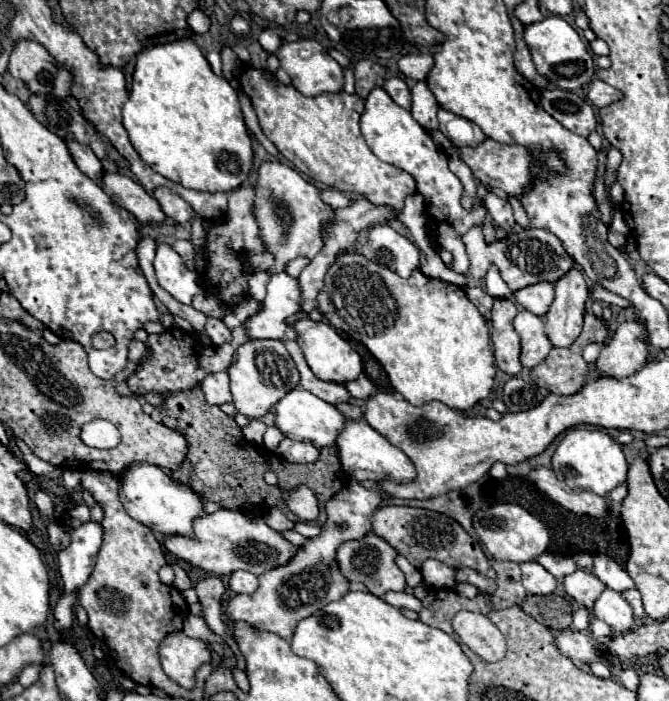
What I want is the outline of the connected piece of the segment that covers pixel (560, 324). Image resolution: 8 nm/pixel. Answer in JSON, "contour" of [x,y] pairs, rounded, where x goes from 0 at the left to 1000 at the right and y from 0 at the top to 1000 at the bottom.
{"contour":[[[857,379],[830,405],[830,428],[815,448],[815,476],[833,496],[848,496],[862,485],[871,468],[874,434],[880,428],[880,411],[871,388]]]}

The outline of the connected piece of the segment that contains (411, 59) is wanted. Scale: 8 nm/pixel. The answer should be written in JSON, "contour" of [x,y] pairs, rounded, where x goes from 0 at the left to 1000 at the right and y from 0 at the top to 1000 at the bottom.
{"contour":[[[608,77],[596,86],[596,100],[617,114],[635,114],[647,97],[644,77]]]}

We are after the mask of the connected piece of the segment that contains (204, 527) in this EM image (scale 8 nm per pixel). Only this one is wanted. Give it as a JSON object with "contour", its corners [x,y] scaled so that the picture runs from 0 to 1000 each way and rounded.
{"contour":[[[330,725],[318,733],[306,733],[303,739],[288,745],[288,759],[291,770],[277,765],[250,765],[250,785],[256,785],[256,790],[262,790],[265,796],[324,822],[342,822],[354,813],[369,813],[387,822],[402,810],[432,805],[432,799],[447,787],[447,779],[435,776],[429,767],[423,767],[420,759],[399,750],[393,739],[372,736],[357,728]]]}

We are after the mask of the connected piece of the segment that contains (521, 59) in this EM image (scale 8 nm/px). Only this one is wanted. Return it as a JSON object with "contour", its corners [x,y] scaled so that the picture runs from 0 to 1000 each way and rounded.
{"contour":[[[770,29],[767,40],[770,40],[770,63],[773,63],[773,71],[770,71],[770,97],[773,97],[791,117],[797,117],[803,126],[818,126],[821,117],[818,117],[809,106],[803,106],[803,100],[797,97],[797,83],[791,80],[791,68],[788,68],[788,63],[785,63],[785,57],[782,57],[782,37]]]}

